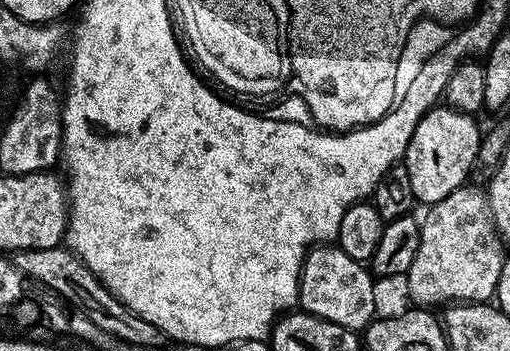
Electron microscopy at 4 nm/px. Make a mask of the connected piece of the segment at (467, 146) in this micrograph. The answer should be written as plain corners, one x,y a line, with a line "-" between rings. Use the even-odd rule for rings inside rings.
435,105
418,122
412,141
408,141
404,165
408,169
408,181
412,181
412,193
419,204
443,201
453,190
467,186
469,179
466,178
471,178
483,136
483,132
478,131
478,121
473,115

